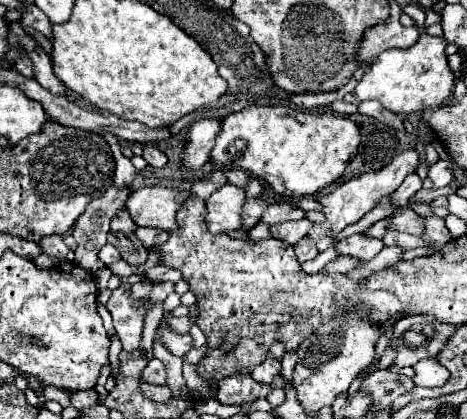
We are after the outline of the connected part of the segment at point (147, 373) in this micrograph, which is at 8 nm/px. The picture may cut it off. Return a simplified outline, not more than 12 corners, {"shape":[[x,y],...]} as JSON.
{"shape":[[159,359],[143,369],[143,383],[167,383],[165,365]]}

